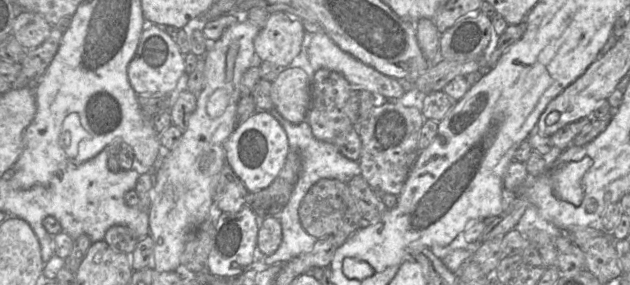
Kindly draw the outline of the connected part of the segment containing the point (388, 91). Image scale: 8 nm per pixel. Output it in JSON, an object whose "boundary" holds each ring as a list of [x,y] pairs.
{"boundary":[[[306,32],[306,40],[302,44],[302,51],[307,52],[310,65],[313,69],[326,68],[342,74],[353,87],[363,87],[376,97],[384,97],[387,100],[397,100],[405,94],[401,81],[386,76],[373,67],[364,64],[355,57],[343,51],[325,33],[309,34]]]}

